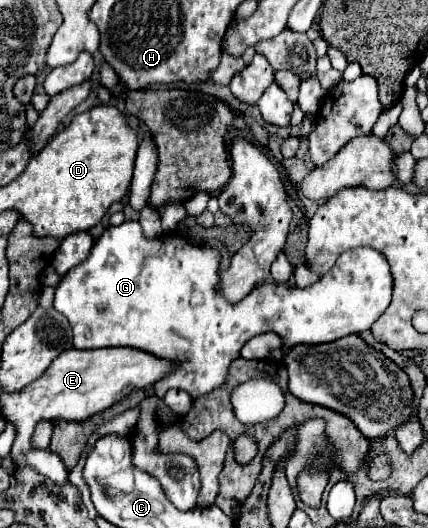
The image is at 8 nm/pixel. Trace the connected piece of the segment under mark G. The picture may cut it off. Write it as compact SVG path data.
M135 220L123 222L121 226L109 226L95 242L89 258L73 266L61 278L55 288L55 310L69 320L73 328L73 346L79 350L131 346L167 360L177 360L179 368L155 384L155 394L163 398L167 390L181 388L195 398L223 384L229 364L239 358L243 344L257 334L277 332L283 338L285 348L295 344L333 342L343 336L369 330L391 302L393 280L389 264L385 256L381 252L373 252L373 248L343 252L335 266L309 288L299 290L281 284L263 284L237 304L229 304L221 294L217 294L219 260L219 252L207 246L193 246L179 234L147 240Z

